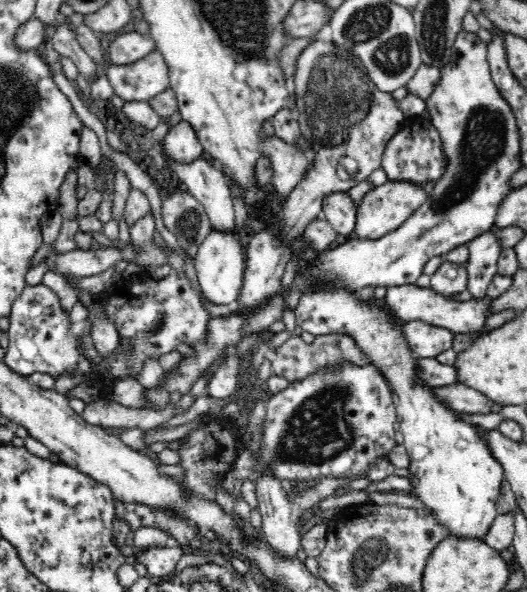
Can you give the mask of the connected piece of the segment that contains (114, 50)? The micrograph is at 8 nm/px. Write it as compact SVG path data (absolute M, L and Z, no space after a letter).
M136 30L118 33L114 42L108 44L108 55L112 65L132 64L158 50L156 41Z

